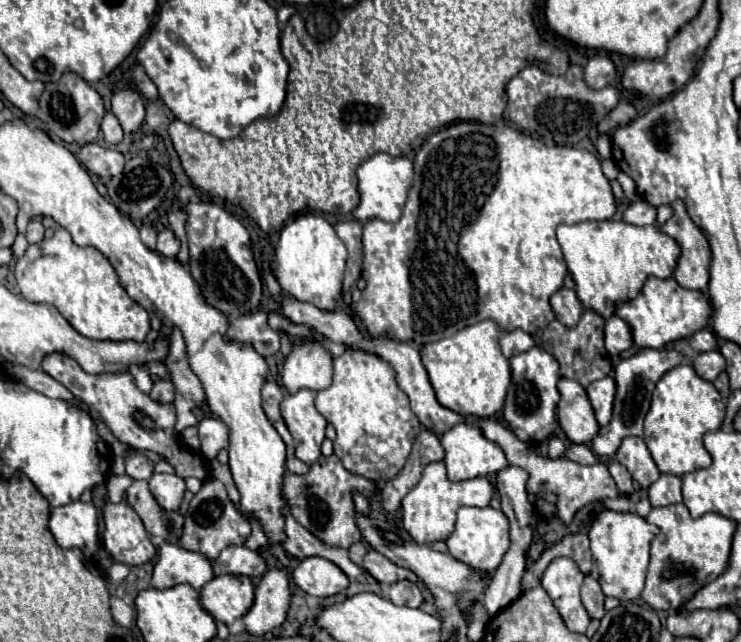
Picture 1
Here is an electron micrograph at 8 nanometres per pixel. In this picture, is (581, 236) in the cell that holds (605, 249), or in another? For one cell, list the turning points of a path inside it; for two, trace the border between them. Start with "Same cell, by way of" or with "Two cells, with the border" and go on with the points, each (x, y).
Same cell, by way of (584, 239)

